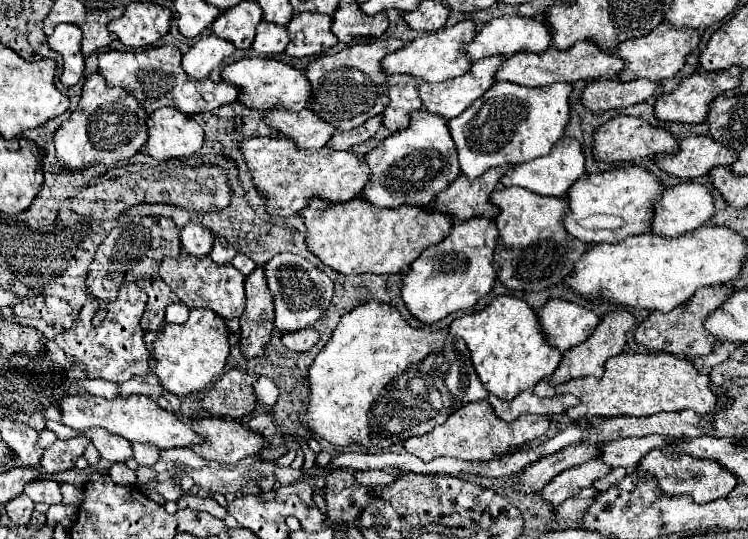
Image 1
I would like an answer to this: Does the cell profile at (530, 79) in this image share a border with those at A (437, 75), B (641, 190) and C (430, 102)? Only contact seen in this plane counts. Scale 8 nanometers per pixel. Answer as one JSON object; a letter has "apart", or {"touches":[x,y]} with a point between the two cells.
{"A":"apart","B":"apart","C":{"touches":[497,69]}}

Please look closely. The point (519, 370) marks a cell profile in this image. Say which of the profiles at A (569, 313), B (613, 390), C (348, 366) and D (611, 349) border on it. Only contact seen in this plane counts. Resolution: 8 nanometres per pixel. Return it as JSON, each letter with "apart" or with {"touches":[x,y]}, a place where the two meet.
{"A":{"touches":[543,335]},"B":{"touches":[539,381]},"C":{"touches":[470,360]},"D":{"touches":[556,367]}}

